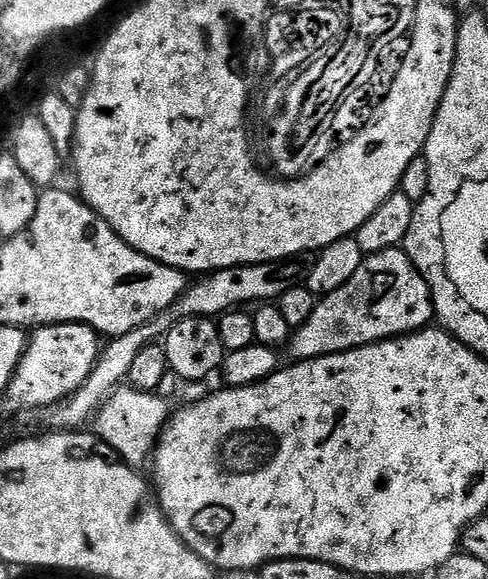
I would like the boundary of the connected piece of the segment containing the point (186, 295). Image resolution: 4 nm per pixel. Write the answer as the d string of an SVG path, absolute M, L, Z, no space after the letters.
M287 262L273 264L252 264L247 267L222 268L216 272L200 275L196 282L188 283L187 289L173 302L173 306L157 314L149 322L137 326L137 330L129 330L129 334L121 334L110 341L111 344L102 349L99 359L95 361L95 368L89 378L68 400L60 400L58 404L50 405L46 409L47 428L51 430L79 430L92 423L93 417L99 407L111 397L111 393L126 381L129 366L137 358L140 350L145 346L156 343L160 338L166 337L167 332L177 322L190 316L206 316L218 318L225 312L238 309L246 300L254 302L271 302L280 297L284 291L294 285L297 272L287 272Z

